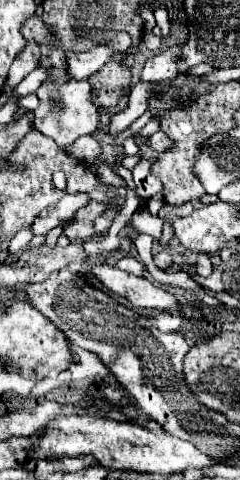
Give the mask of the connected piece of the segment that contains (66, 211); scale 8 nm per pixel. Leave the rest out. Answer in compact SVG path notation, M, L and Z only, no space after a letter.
M78 193L78 195L64 195L58 203L46 207L46 209L34 219L34 223L32 223L30 229L34 231L34 235L46 235L50 229L54 229L54 227L60 225L62 221L70 219L70 217L80 209L80 207L78 207L80 201L82 201L80 207L84 207L84 205L90 201L90 195L82 195L82 193Z

